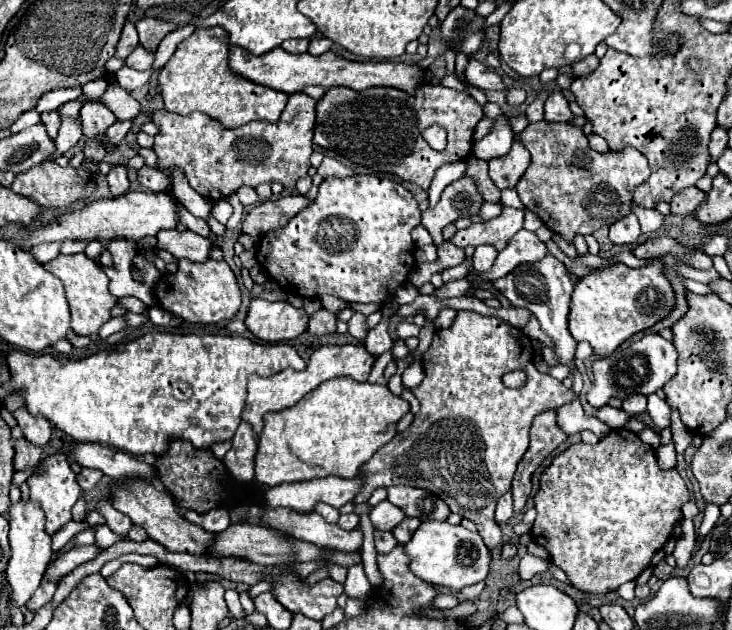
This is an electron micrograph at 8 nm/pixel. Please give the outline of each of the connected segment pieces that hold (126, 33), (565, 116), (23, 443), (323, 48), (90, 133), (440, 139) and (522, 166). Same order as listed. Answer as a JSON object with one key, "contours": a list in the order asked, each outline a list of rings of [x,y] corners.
{"contours":[[[[127,22],[125,28],[123,28],[123,32],[121,32],[121,40],[117,44],[117,54],[115,56],[121,58],[121,60],[125,60],[133,52],[133,48],[137,48],[137,44],[139,44],[139,36],[137,36],[135,24]]],[[[559,90],[551,92],[549,98],[545,100],[545,120],[547,122],[571,122],[573,120],[569,102]]],[[[19,438],[15,442],[15,470],[25,470],[39,464],[43,450],[31,444],[27,438]]],[[[315,36],[315,38],[311,38],[311,42],[309,42],[309,54],[315,54],[315,56],[319,56],[319,54],[323,54],[323,52],[327,52],[329,48],[331,48],[331,40],[329,38],[323,38],[323,36]]],[[[87,102],[81,110],[81,120],[83,120],[83,134],[91,140],[97,140],[107,152],[115,150],[115,144],[107,142],[107,128],[117,122],[115,114],[103,106],[103,104],[95,104],[95,102]]],[[[429,126],[429,130],[423,132],[423,138],[433,150],[443,150],[445,148],[445,130],[443,126]]],[[[513,140],[513,148],[507,156],[489,162],[489,178],[499,190],[515,188],[519,178],[529,166],[529,154],[519,140]]]]}

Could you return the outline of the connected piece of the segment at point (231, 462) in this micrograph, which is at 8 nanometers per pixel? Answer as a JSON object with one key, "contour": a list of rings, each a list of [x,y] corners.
{"contour":[[[245,420],[239,424],[235,436],[233,436],[233,446],[225,454],[223,464],[227,466],[229,474],[233,476],[235,482],[239,484],[249,484],[253,480],[253,458],[257,452],[257,440],[251,424]]]}

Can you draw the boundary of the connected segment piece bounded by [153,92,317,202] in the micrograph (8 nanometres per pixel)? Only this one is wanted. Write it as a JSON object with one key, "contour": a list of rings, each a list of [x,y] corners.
{"contour":[[[295,92],[289,96],[289,102],[275,124],[267,122],[249,122],[245,126],[239,126],[235,130],[223,128],[217,120],[209,118],[207,114],[193,112],[187,116],[171,114],[171,112],[155,112],[153,122],[159,126],[159,134],[155,136],[155,154],[157,154],[157,164],[159,168],[171,168],[179,166],[185,170],[185,176],[191,184],[193,190],[197,190],[203,198],[217,202],[223,200],[225,196],[233,194],[239,186],[259,186],[263,182],[273,184],[281,182],[283,186],[295,186],[297,178],[307,176],[307,170],[311,168],[309,156],[313,152],[313,128],[315,128],[315,100],[303,92]]]}

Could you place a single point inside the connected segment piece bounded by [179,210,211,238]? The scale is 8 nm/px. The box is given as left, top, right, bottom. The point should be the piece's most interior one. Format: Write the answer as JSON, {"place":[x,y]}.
{"place":[198,225]}

